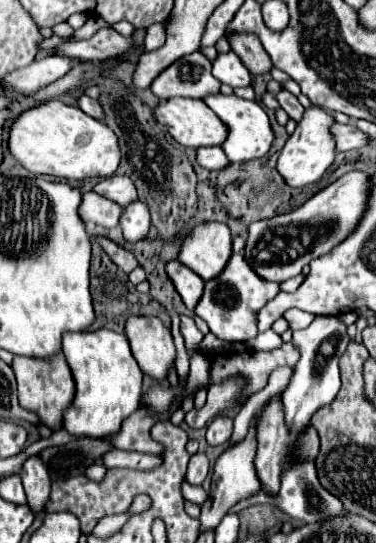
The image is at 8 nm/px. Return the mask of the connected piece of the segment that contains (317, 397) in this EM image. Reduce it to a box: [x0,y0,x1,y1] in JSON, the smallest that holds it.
[281,317,349,435]

